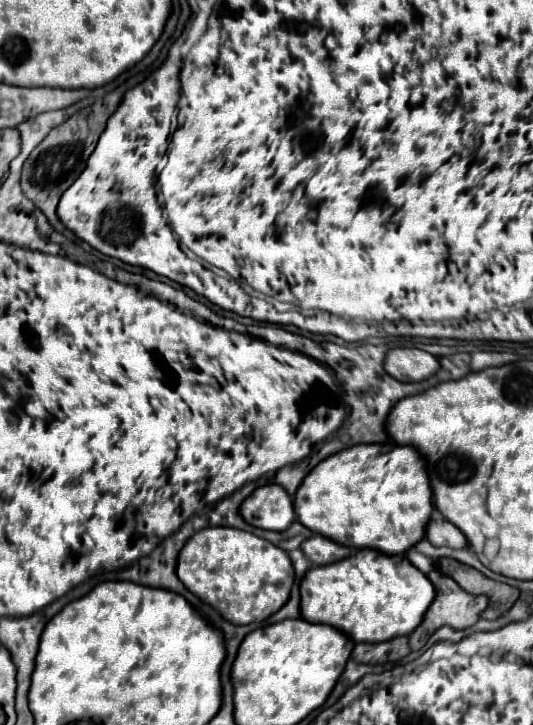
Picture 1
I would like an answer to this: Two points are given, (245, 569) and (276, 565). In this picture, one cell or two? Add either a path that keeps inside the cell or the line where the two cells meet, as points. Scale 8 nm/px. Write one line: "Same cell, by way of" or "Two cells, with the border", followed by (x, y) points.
Same cell, by way of (260, 568)

